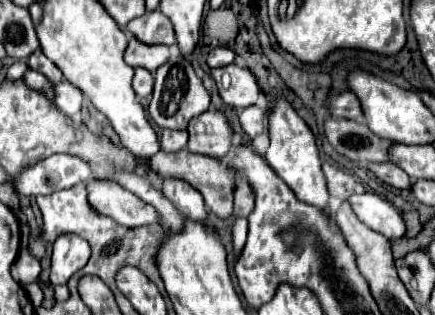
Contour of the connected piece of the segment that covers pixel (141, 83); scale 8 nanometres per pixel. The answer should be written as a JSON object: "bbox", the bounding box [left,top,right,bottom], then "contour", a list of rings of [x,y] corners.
{"bbox":[132,67,154,99],"contour":[[[136,67],[132,79],[132,88],[136,91],[136,95],[140,99],[147,98],[152,93],[152,85],[154,85],[152,73],[144,67]]]}

